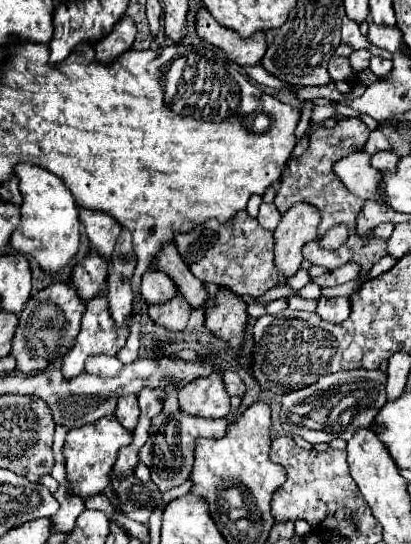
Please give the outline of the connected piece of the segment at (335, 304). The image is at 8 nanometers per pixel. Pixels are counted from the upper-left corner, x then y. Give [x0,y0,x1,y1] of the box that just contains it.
[316,297,350,323]

